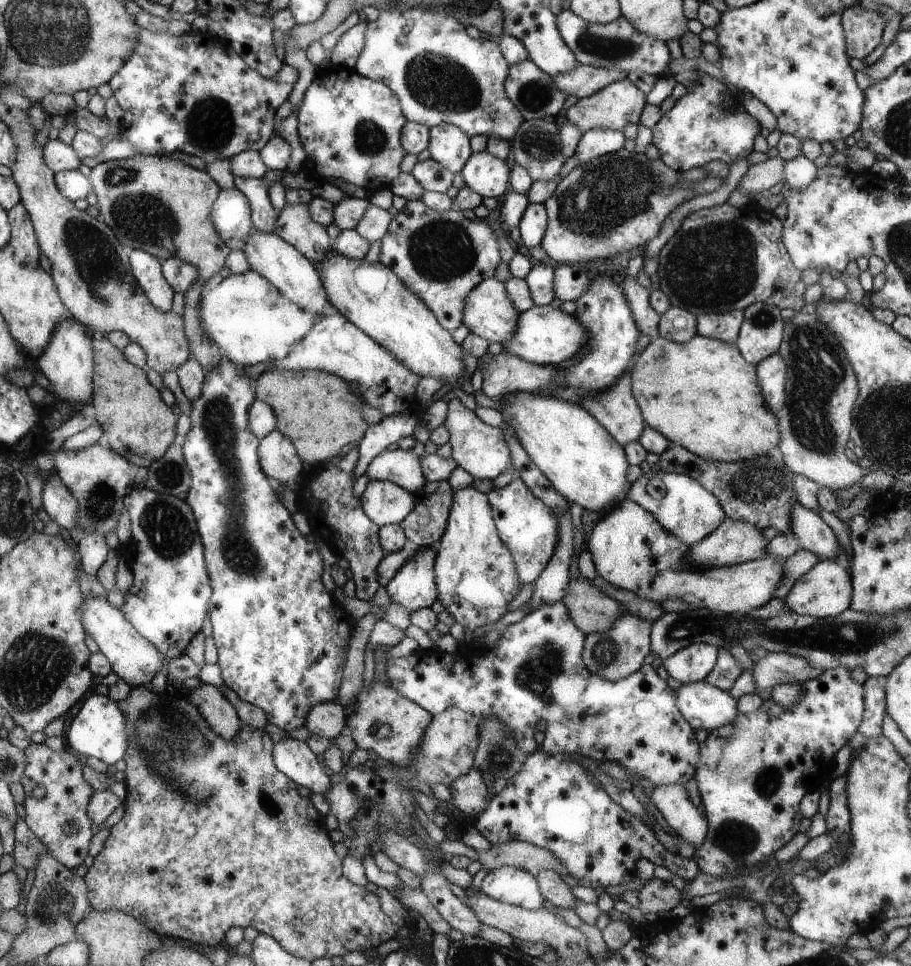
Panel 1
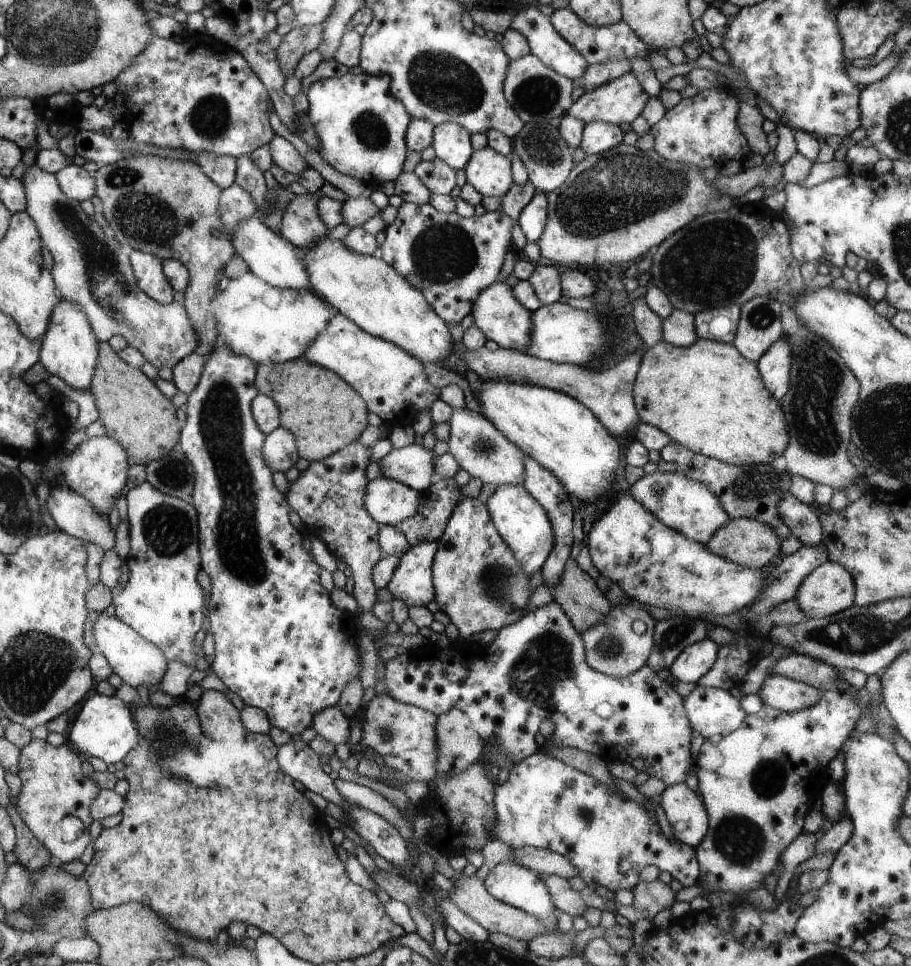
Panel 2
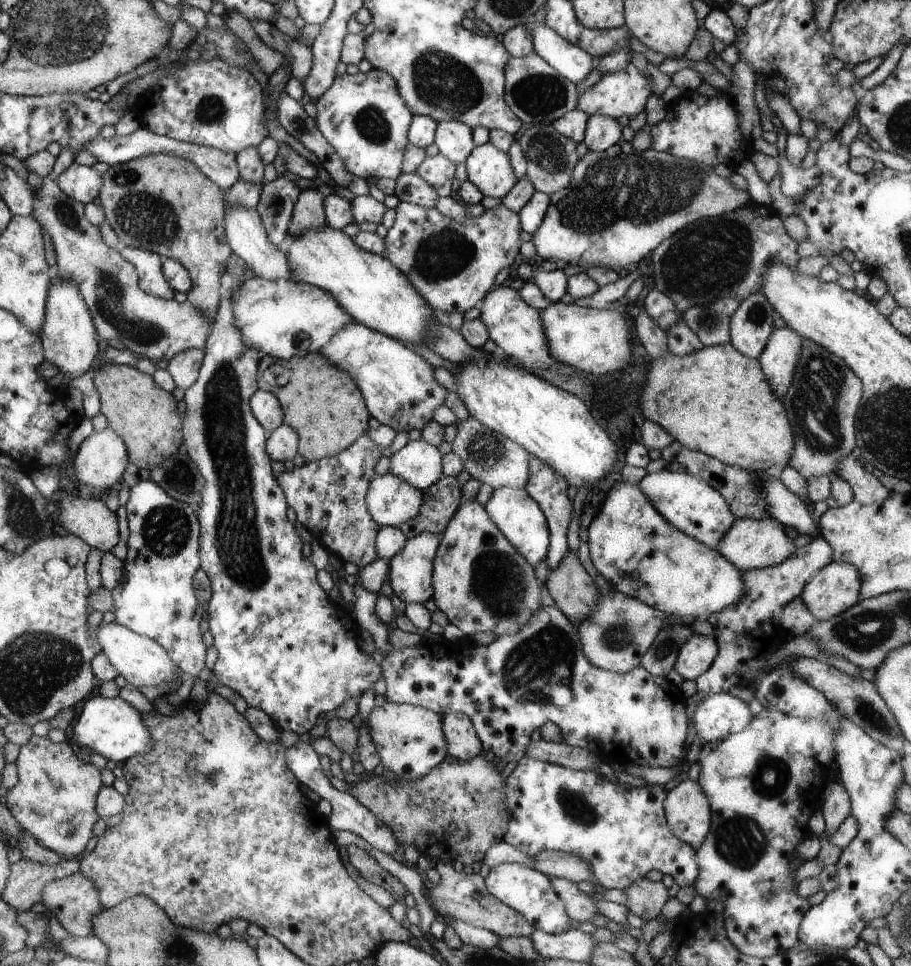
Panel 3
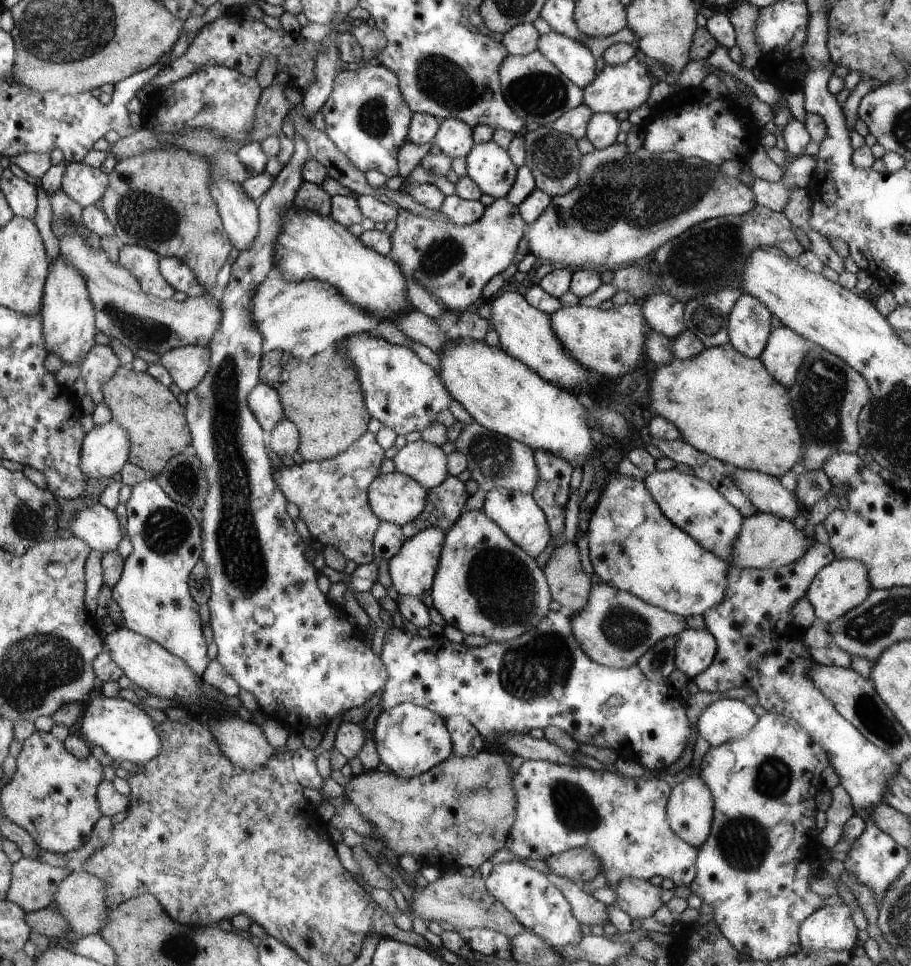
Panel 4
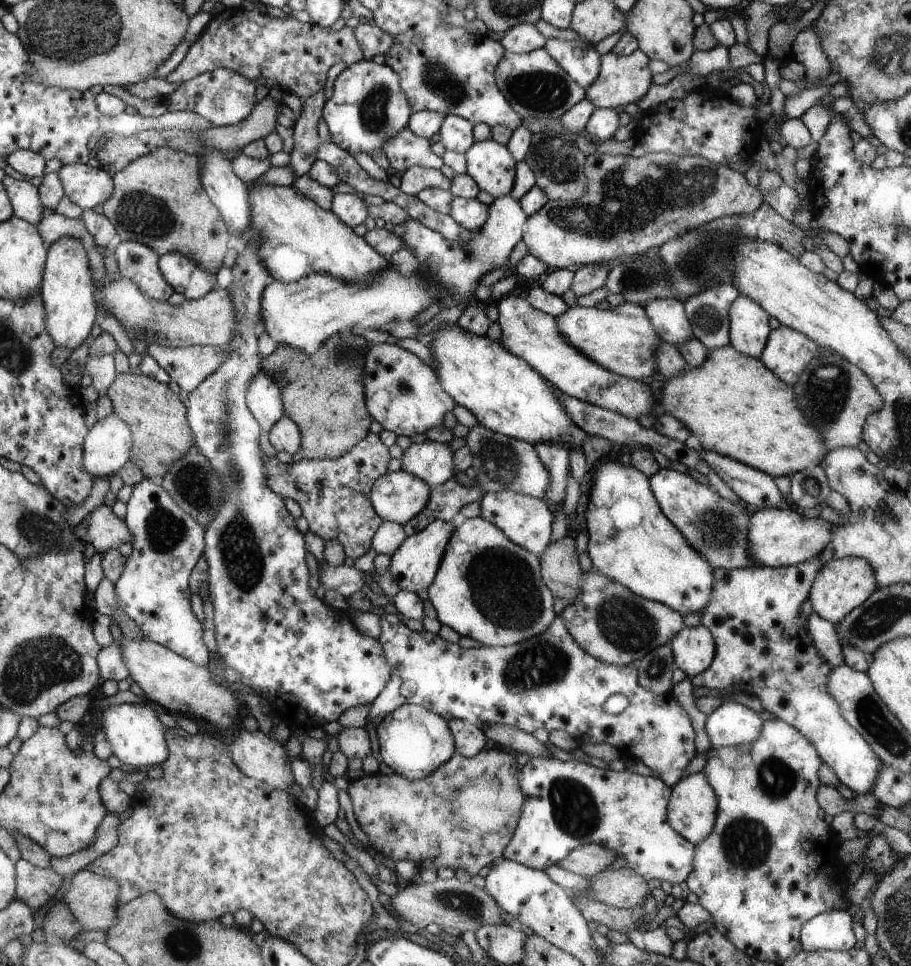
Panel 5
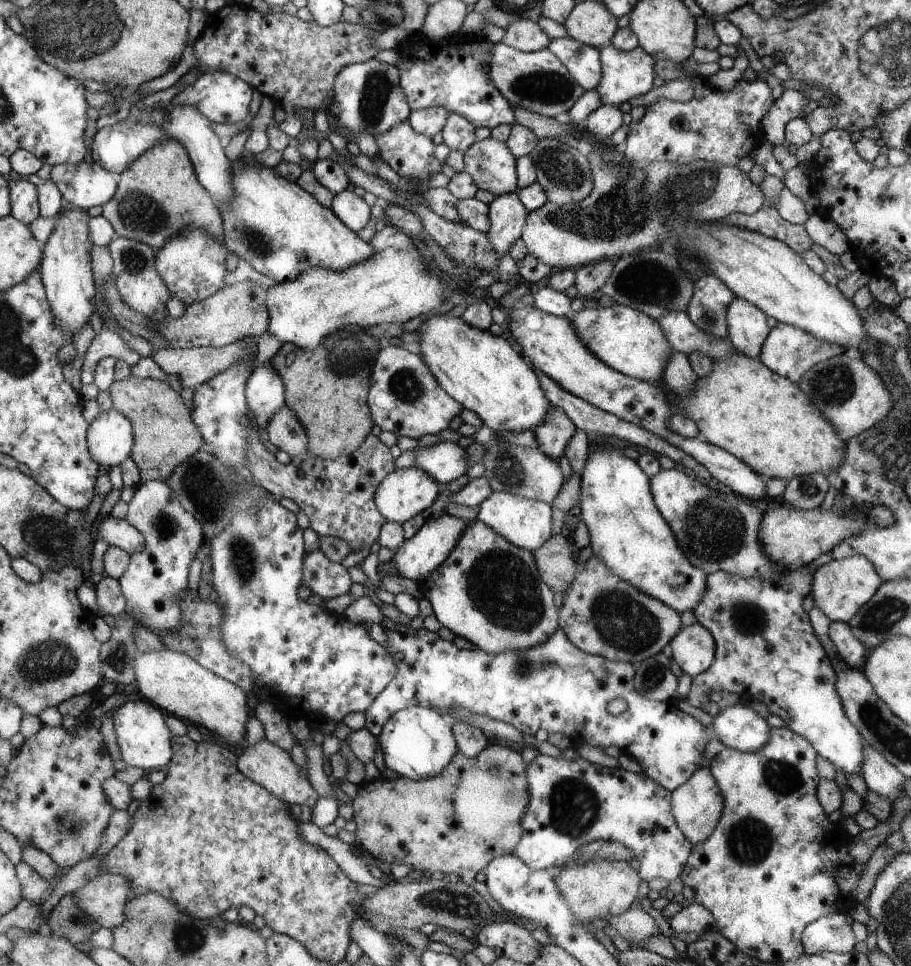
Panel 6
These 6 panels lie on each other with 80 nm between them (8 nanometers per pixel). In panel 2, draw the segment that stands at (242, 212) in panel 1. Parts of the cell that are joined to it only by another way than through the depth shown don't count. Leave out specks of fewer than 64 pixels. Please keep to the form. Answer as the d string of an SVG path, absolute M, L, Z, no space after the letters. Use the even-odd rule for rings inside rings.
M236 183L228 188L221 189L219 211L222 212L225 231L230 240L235 226L241 220L258 212L257 204L251 194Z

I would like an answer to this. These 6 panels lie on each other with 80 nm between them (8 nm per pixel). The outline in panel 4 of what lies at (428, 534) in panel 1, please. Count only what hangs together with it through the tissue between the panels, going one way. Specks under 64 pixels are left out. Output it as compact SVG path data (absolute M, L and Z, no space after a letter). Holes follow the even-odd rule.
M450 475L444 483L428 490L428 504L425 510L412 523L406 523L404 526L405 538L409 539L428 527L450 530L466 510L469 497L464 483L458 477Z

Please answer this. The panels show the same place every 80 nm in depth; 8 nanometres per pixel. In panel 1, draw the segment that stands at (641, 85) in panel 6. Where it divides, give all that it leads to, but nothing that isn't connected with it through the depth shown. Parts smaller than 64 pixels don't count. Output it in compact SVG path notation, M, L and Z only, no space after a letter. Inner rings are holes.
M626 76L590 96L579 98L575 104L563 111L563 116L576 127L580 127L582 132L593 128L622 131L627 124L639 124L642 109L647 105L646 97L647 95Z

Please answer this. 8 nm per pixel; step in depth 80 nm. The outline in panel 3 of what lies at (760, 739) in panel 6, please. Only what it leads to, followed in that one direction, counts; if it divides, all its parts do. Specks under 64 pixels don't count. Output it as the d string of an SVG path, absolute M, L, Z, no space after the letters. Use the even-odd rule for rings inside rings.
M707 693L692 718L697 739L715 743L739 733L753 719L748 704L729 693Z

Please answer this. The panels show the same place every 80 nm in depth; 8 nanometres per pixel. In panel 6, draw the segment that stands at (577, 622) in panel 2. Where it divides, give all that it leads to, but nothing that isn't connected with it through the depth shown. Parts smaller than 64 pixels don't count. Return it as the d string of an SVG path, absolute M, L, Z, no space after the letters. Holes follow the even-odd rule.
M559 534L552 535L540 548L531 552L541 579L549 585L553 593L564 593L574 580L577 562L570 556L572 547L573 541Z

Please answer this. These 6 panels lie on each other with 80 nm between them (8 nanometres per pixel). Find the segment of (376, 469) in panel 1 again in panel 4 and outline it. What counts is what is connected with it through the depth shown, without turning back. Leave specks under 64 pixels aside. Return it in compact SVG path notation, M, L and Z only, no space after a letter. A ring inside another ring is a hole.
M423 440L408 443L396 454L395 471L412 477L427 490L432 490L449 478L447 455L442 446Z

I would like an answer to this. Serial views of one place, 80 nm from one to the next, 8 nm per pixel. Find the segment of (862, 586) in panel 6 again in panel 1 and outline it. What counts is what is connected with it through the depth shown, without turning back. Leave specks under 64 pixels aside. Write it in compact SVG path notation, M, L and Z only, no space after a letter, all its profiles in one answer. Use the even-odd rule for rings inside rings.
M824 559L793 584L790 592L783 598L783 602L788 611L824 619L846 610L851 605L852 593L851 576L846 568L836 563L835 560Z

